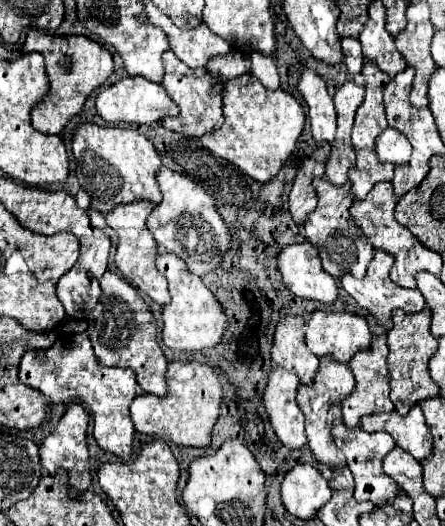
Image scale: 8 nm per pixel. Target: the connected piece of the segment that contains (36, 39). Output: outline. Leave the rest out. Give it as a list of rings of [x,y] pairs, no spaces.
[[[31,28],[27,32],[23,52],[39,52],[45,58],[51,90],[47,98],[43,98],[43,102],[31,112],[33,128],[43,134],[61,134],[67,122],[81,112],[87,96],[101,88],[115,70],[111,52],[85,36],[55,36],[45,30]]]

